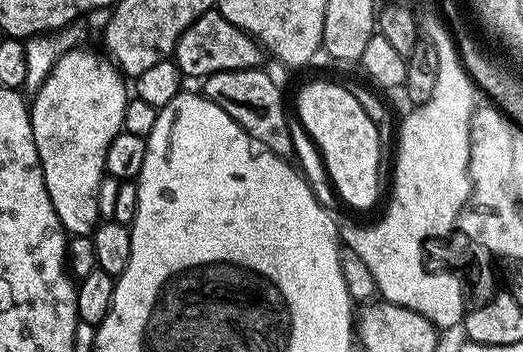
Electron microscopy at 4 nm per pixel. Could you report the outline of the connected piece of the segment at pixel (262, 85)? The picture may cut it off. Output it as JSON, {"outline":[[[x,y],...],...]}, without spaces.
{"outline":[[[266,68],[221,71],[202,78],[201,92],[204,97],[217,103],[225,115],[229,115],[247,132],[256,145],[273,151],[278,157],[290,158],[293,140],[290,138],[289,109],[283,106],[283,93],[279,85],[266,73]]]}

